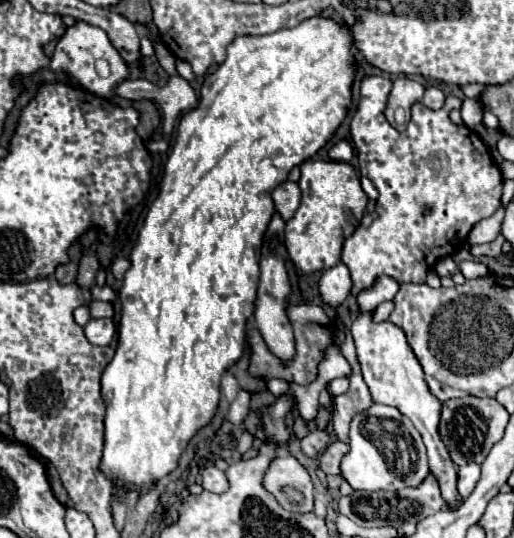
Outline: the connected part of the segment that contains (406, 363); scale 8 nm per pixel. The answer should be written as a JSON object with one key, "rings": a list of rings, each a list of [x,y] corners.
{"rings":[[[359,314],[359,318],[351,326],[351,334],[353,334],[353,340],[355,340],[357,358],[359,358],[359,364],[361,364],[365,384],[369,386],[369,392],[371,392],[373,400],[379,402],[379,404],[395,406],[401,414],[411,418],[413,426],[423,436],[423,442],[425,442],[427,454],[429,454],[429,468],[441,484],[441,494],[443,494],[447,506],[449,508],[459,506],[461,500],[459,500],[459,494],[457,494],[457,488],[455,488],[455,484],[457,484],[455,464],[451,462],[449,452],[445,450],[445,444],[441,442],[439,432],[437,432],[441,402],[429,392],[429,388],[425,384],[425,378],[423,378],[423,368],[417,362],[415,354],[411,352],[403,330],[399,330],[391,322],[375,324],[371,320],[371,314]]]}

